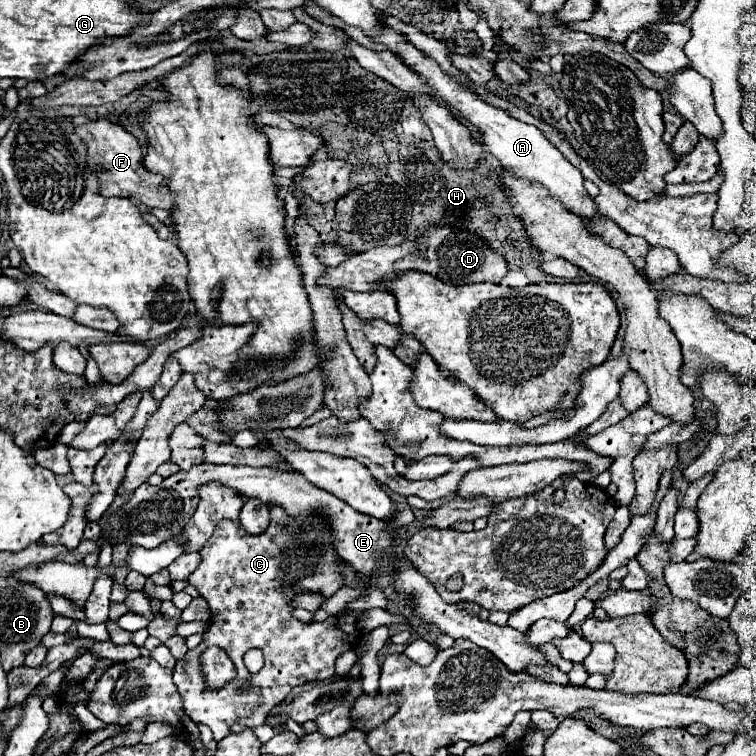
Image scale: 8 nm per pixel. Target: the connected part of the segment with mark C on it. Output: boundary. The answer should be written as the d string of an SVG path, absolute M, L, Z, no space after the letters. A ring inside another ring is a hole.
M270 505L270 525L258 537L246 535L240 523L220 521L200 551L200 567L188 577L190 585L208 601L212 623L204 633L204 641L188 651L184 661L176 663L174 685L178 687L186 715L194 723L208 725L216 741L224 739L234 723L246 727L262 725L274 705L282 703L294 687L306 681L326 681L336 675L334 661L344 653L340 651L338 635L326 635L326 629L312 629L312 623L296 621L290 603L300 593L334 595L344 585L340 575L340 563L344 561L332 547L330 521L320 513L300 517L292 519L282 507ZM212 645L224 649L238 671L236 679L218 691L208 689L198 665L200 655ZM252 647L262 649L266 659L256 675L248 673L242 661L244 653ZM246 681L252 687L240 693L238 689Z

